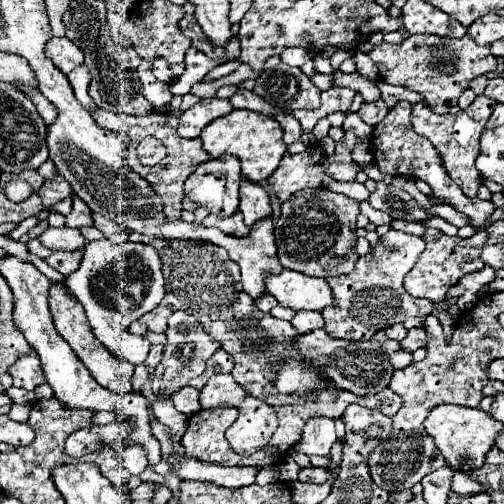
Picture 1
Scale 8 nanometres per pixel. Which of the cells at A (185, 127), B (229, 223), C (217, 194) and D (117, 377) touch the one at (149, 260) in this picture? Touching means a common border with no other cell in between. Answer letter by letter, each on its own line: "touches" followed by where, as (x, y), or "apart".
A: apart
B: apart
C: apart
D: touches (91, 329)

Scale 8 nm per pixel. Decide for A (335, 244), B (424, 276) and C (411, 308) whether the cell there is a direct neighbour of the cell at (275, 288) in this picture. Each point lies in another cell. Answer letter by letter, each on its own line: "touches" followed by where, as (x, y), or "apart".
A: touches (304, 273)
B: apart
C: touches (329, 305)

